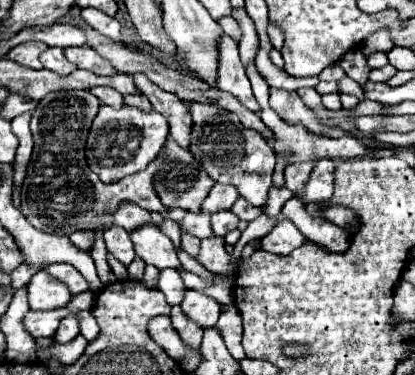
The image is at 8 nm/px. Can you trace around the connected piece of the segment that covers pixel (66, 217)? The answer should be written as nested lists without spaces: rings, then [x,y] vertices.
[[[56,91],[48,93],[32,113],[30,129],[34,135],[34,153],[26,171],[22,185],[22,205],[20,211],[26,221],[54,235],[68,235],[72,231],[104,231],[112,227],[112,213],[120,203],[130,201],[146,211],[156,211],[168,217],[166,207],[158,201],[152,181],[158,165],[162,165],[164,155],[140,173],[124,177],[112,185],[102,183],[86,165],[84,145],[92,119],[100,109],[100,101],[90,91]]]

